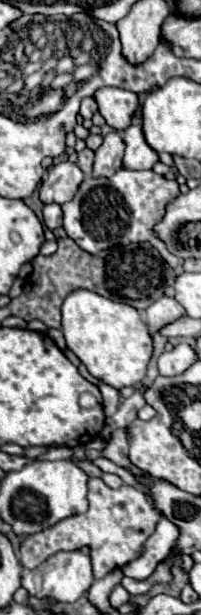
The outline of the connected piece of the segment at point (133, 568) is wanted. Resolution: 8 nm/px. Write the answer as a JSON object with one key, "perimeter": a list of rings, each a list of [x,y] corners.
{"perimeter":[[[161,516],[155,534],[145,542],[141,556],[137,560],[129,562],[127,566],[123,566],[121,568],[123,574],[133,580],[139,580],[139,582],[149,578],[149,574],[153,574],[157,564],[169,556],[179,534],[181,534],[181,530],[177,530],[177,526],[173,526],[173,522],[169,522],[169,518]]]}

